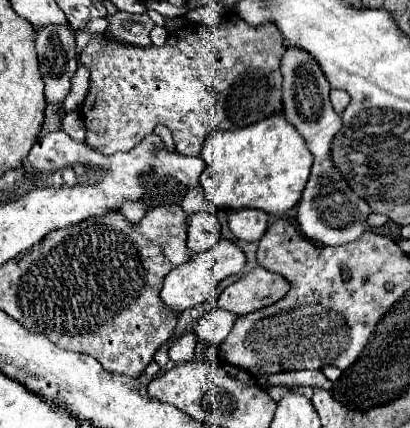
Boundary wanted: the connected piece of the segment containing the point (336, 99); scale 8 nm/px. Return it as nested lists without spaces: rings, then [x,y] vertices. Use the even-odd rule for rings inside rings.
[[[331,90],[329,92],[329,98],[331,98],[331,104],[333,104],[333,110],[335,112],[343,112],[343,108],[347,106],[347,102],[349,102],[349,94],[347,92],[343,92],[343,90]]]

